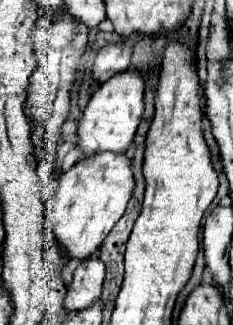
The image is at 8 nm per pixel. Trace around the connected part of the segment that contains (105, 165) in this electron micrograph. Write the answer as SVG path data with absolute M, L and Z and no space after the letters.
M94 153L58 175L58 191L50 209L44 211L44 217L52 221L52 231L70 259L86 259L88 255L94 255L104 237L122 217L132 191L132 161L126 153Z

